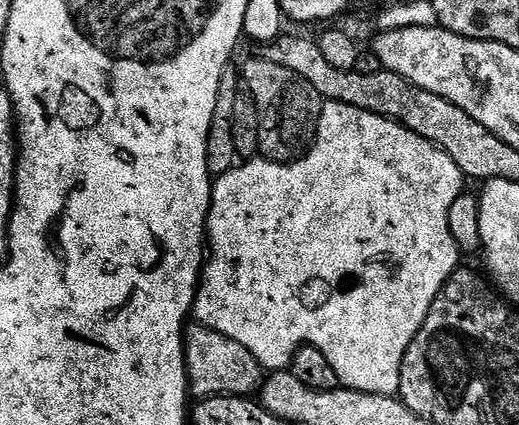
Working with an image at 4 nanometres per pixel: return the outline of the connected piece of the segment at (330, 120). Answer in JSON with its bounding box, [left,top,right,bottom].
[194,101,465,395]

